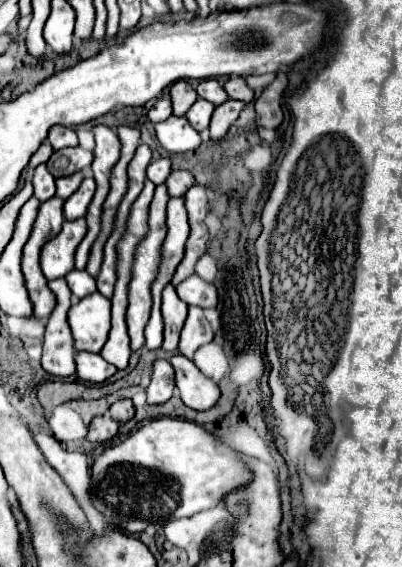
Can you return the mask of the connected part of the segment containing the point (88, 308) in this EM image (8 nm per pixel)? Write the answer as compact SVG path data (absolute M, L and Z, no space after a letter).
M92 293L76 301L68 311L68 325L76 351L100 353L110 331L110 299Z

